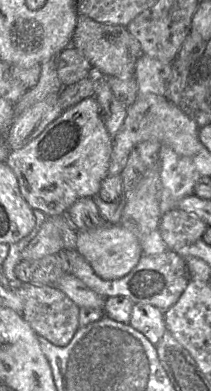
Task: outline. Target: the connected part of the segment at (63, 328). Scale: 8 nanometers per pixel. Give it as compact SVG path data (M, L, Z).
M17 284L24 296L21 315L36 333L56 346L64 347L74 337L79 328L80 307L56 286Z

